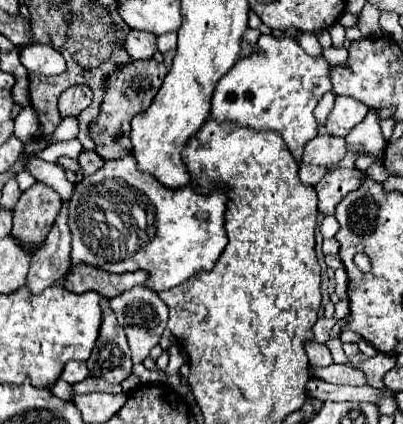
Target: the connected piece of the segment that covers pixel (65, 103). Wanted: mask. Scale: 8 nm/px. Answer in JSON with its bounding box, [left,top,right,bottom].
[59,86,93,116]

